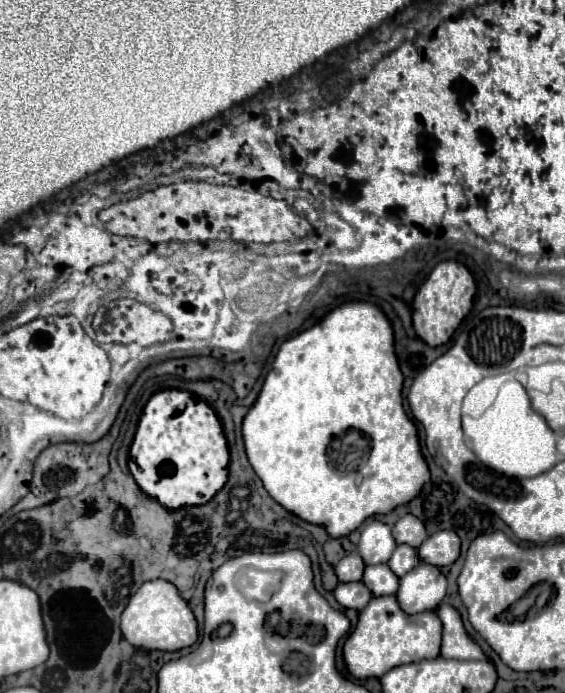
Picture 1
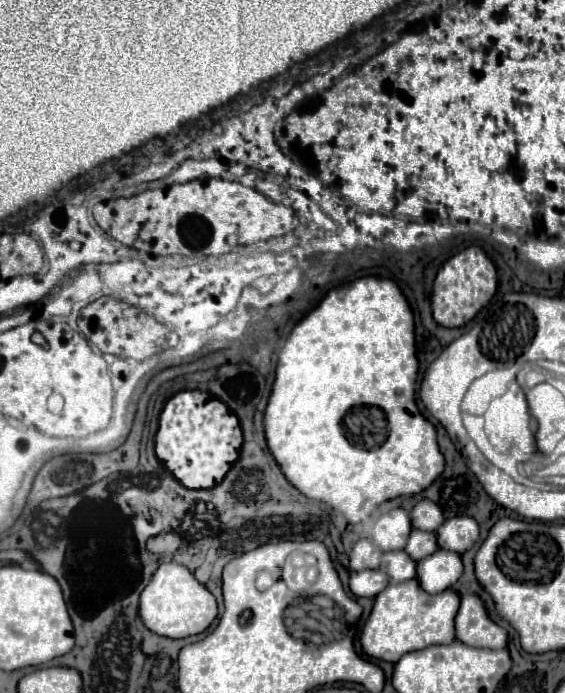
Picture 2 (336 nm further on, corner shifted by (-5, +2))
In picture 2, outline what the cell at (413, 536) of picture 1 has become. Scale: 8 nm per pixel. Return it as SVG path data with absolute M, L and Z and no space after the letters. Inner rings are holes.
M426 498L414 506L410 516L412 516L412 526L426 532L434 532L444 522L442 510L432 500L426 500Z

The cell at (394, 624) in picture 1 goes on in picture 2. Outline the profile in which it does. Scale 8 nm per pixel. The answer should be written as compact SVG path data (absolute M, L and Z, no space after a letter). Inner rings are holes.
M416 578L400 584L390 584L374 600L374 608L364 624L360 638L362 650L372 658L398 662L406 652L422 650L434 644L452 644L456 640L454 618L458 608L460 596L452 588L440 594L428 594L420 588Z

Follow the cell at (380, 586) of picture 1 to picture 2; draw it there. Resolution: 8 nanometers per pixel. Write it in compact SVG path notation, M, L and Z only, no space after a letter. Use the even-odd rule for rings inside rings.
M404 550L384 552L382 568L394 582L406 582L406 580L416 578L416 562Z

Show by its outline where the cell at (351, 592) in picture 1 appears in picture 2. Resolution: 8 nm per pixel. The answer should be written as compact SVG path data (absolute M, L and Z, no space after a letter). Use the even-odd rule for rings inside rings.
M362 570L362 572L354 572L350 576L350 590L354 596L368 596L374 598L376 594L380 594L386 586L390 584L390 578L384 570Z

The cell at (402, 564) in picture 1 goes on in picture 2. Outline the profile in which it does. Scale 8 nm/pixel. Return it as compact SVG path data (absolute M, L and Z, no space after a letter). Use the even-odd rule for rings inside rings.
M412 530L408 544L404 548L416 562L434 554L438 550L436 544L436 532L422 532L422 530Z

